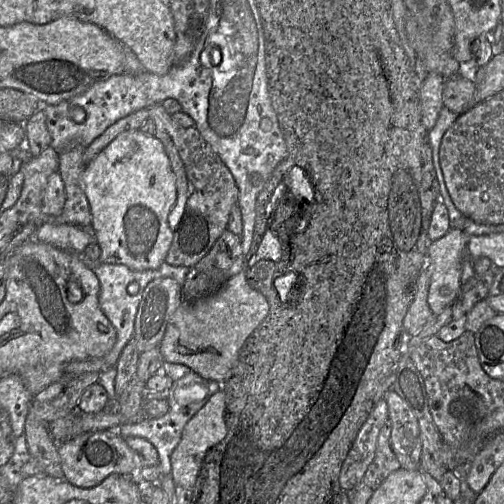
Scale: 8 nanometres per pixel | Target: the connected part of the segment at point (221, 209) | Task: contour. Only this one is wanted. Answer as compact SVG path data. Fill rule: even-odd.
M161 104L152 105L148 112L155 123L154 137L162 142L169 158L177 189L177 201L168 215L168 224L173 229L173 240L165 261L174 266L192 267L210 251L226 230L230 211L237 204L239 190L230 170L195 127L184 128L176 124Z

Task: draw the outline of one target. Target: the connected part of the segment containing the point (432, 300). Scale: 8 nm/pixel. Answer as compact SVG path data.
M451 228L428 246L431 279L427 302L433 314L439 314L460 295L462 260L469 240L463 230Z

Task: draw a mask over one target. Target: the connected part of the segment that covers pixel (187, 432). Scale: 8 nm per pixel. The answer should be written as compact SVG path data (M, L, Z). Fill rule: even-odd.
M222 388L210 397L204 406L184 426L180 442L170 457L170 475L176 486L181 486L188 490L193 489L205 454L226 435L225 409L225 392Z

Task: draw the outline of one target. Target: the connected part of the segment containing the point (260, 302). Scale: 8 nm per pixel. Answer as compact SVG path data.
M240 271L208 296L193 301L182 299L181 304L168 321L159 346L163 361L184 364L202 378L222 384L230 377L240 348L265 319L268 311L266 298L247 283L245 271Z

